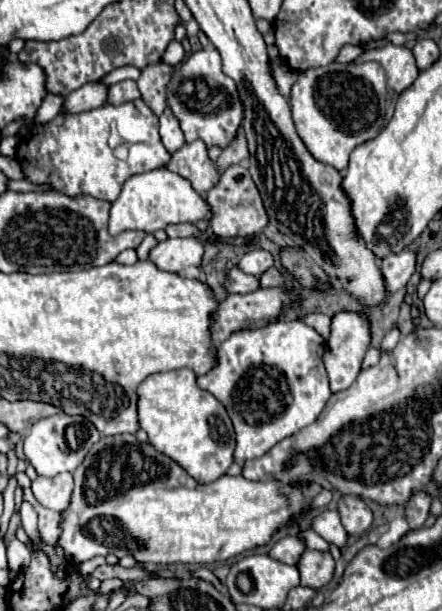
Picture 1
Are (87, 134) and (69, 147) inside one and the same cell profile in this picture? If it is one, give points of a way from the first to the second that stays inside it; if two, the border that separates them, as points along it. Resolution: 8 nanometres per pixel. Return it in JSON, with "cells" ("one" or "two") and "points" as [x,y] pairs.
{"cells":"one","points":[[69,142]]}

